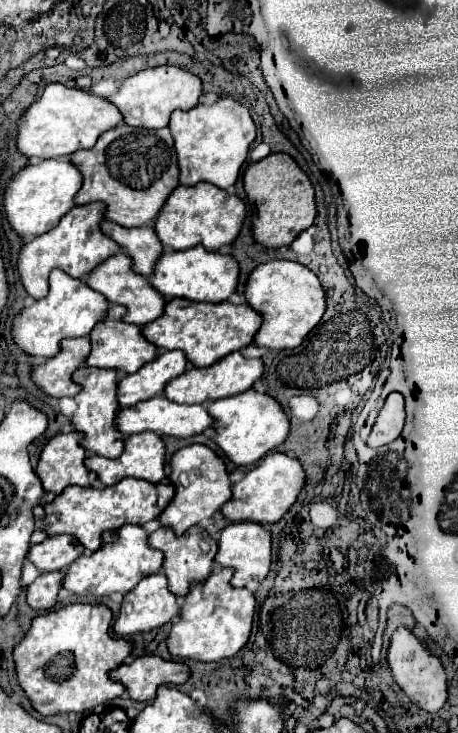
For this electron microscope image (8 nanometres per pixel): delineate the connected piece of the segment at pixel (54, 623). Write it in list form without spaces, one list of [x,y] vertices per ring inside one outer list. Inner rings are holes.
[[[69,604],[59,610],[37,616],[33,620],[29,632],[15,648],[15,662],[17,662],[17,680],[39,714],[51,716],[51,714],[87,712],[101,704],[109,704],[125,694],[125,686],[121,686],[119,680],[113,680],[109,672],[119,668],[125,662],[125,658],[131,656],[133,642],[111,636],[109,632],[111,620],[113,614],[105,604]]]

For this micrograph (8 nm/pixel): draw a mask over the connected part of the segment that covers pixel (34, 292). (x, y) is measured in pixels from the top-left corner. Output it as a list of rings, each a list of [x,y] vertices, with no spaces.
[[[103,202],[75,206],[69,214],[65,214],[65,218],[61,218],[61,222],[53,230],[37,236],[35,240],[27,242],[21,248],[19,274],[29,296],[37,300],[47,296],[49,292],[47,280],[53,268],[59,268],[65,274],[71,274],[73,278],[87,278],[97,264],[105,262],[109,256],[117,252],[123,252],[115,240],[111,240],[101,232],[101,222],[105,220],[105,212],[107,212],[107,206]]]

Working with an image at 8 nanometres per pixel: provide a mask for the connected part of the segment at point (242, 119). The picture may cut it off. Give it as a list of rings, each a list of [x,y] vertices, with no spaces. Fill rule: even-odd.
[[[219,98],[211,106],[195,106],[193,110],[175,110],[169,128],[173,130],[175,150],[181,170],[181,184],[195,186],[199,182],[215,184],[227,190],[239,178],[239,170],[247,158],[249,146],[255,140],[255,124],[249,110],[233,98]]]

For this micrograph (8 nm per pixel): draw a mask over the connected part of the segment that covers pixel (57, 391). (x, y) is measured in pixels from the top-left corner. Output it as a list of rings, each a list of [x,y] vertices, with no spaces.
[[[89,336],[69,338],[61,342],[61,352],[55,358],[45,362],[43,366],[33,368],[33,380],[49,396],[55,398],[75,396],[77,392],[81,392],[81,386],[73,382],[73,372],[85,364],[89,352],[91,352]]]

